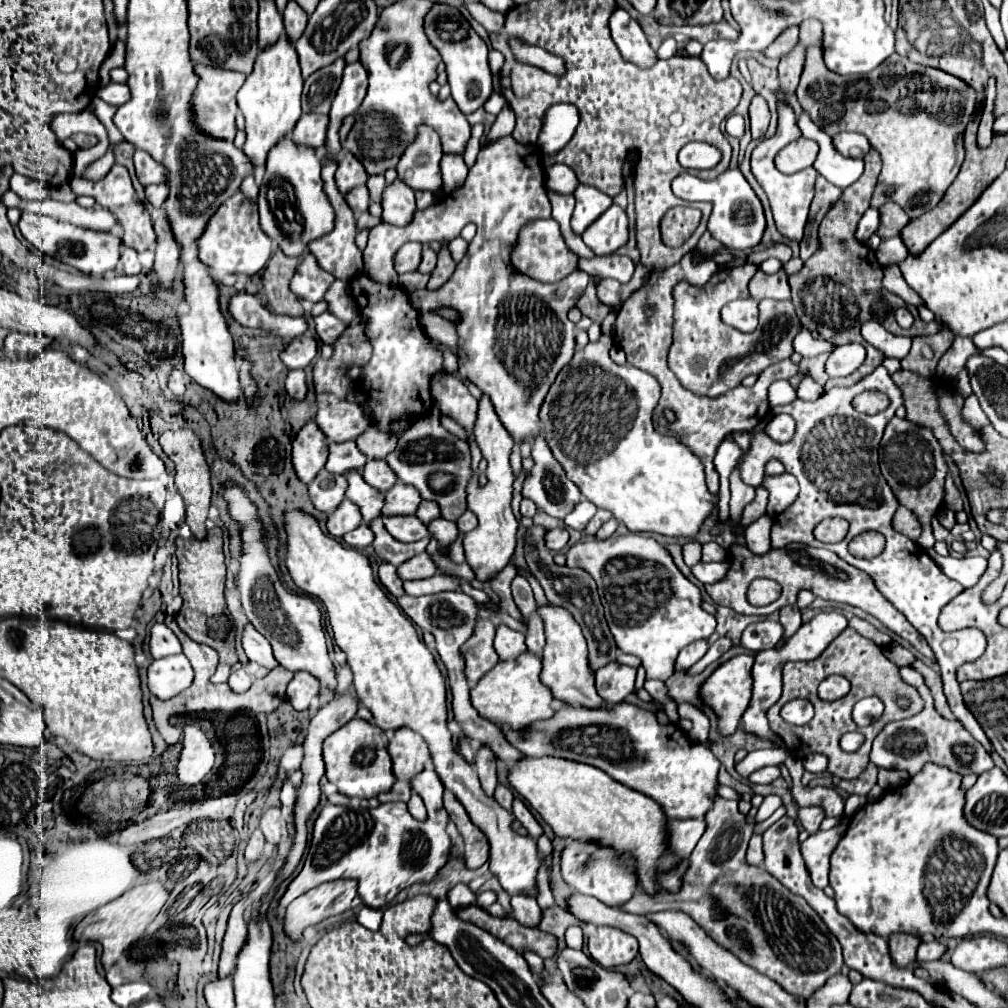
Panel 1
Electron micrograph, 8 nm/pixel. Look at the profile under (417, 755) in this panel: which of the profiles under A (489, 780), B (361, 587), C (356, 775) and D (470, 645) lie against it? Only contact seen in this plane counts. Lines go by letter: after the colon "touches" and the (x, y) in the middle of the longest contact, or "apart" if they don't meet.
A: apart
B: touches (417, 733)
C: touches (391, 757)
D: apart

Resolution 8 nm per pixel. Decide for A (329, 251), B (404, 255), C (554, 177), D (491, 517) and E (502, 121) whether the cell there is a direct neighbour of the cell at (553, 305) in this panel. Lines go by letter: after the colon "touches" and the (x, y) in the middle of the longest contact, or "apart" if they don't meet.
A: touches (362, 261)
B: touches (398, 249)
C: touches (544, 178)
D: touches (498, 417)
E: touches (502, 136)

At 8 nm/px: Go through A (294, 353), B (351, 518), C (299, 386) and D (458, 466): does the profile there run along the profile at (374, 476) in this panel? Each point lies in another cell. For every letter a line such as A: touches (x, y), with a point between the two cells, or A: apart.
A: apart
B: apart
C: apart
D: touches (392, 470)

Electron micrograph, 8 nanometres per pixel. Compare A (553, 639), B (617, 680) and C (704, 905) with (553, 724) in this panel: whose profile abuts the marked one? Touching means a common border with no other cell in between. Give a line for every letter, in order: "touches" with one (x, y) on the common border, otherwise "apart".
A: touches (583, 706)
B: touches (616, 703)
C: touches (712, 806)

